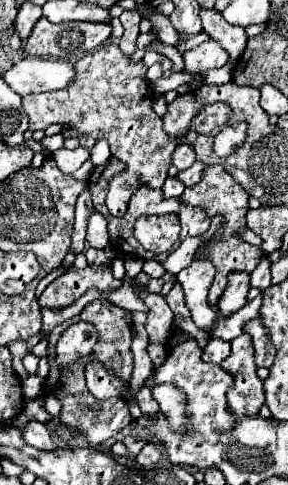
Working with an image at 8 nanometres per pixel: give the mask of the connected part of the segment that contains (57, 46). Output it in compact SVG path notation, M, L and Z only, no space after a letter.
M41 18L31 36L25 42L25 52L31 56L51 56L61 58L67 62L77 62L87 52L91 52L97 46L103 46L111 38L111 24L99 24L99 22L65 22L65 24L51 24L49 20Z

